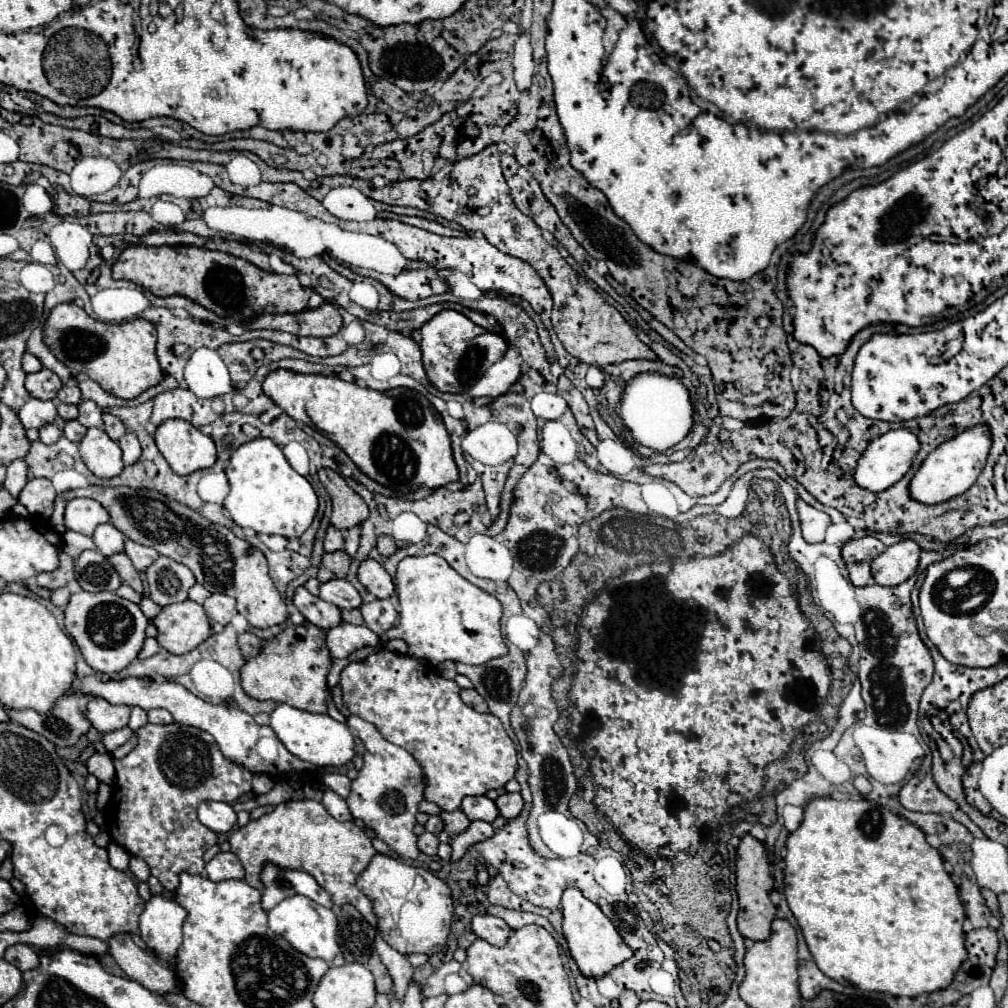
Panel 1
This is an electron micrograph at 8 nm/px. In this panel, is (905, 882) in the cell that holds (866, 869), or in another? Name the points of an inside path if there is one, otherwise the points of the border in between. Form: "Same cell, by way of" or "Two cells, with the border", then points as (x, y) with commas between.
Same cell, by way of (888, 869)

